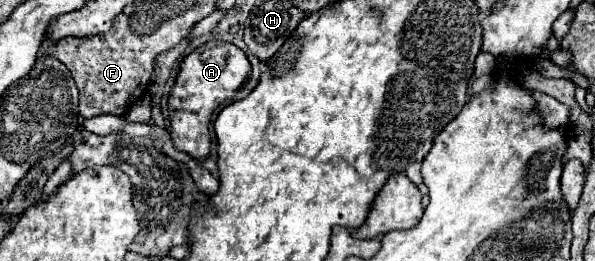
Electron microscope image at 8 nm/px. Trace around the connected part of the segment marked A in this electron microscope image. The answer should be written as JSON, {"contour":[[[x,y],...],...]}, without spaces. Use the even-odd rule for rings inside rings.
{"contour":[[[208,42],[190,52],[180,64],[180,74],[168,96],[170,110],[170,136],[178,150],[188,152],[196,160],[206,160],[210,154],[210,120],[214,108],[234,98],[236,90],[242,88],[250,74],[250,62],[238,46],[230,42]]]}

